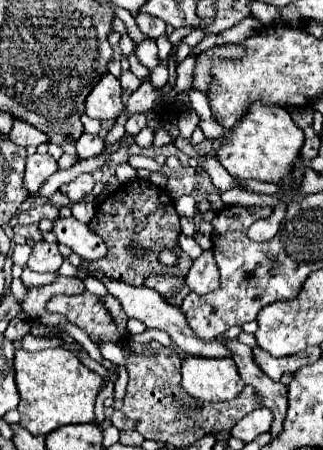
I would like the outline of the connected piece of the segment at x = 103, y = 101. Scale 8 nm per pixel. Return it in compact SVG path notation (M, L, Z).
M111 73L99 77L93 85L89 97L85 99L85 113L97 119L115 119L123 109L121 103L121 83Z

